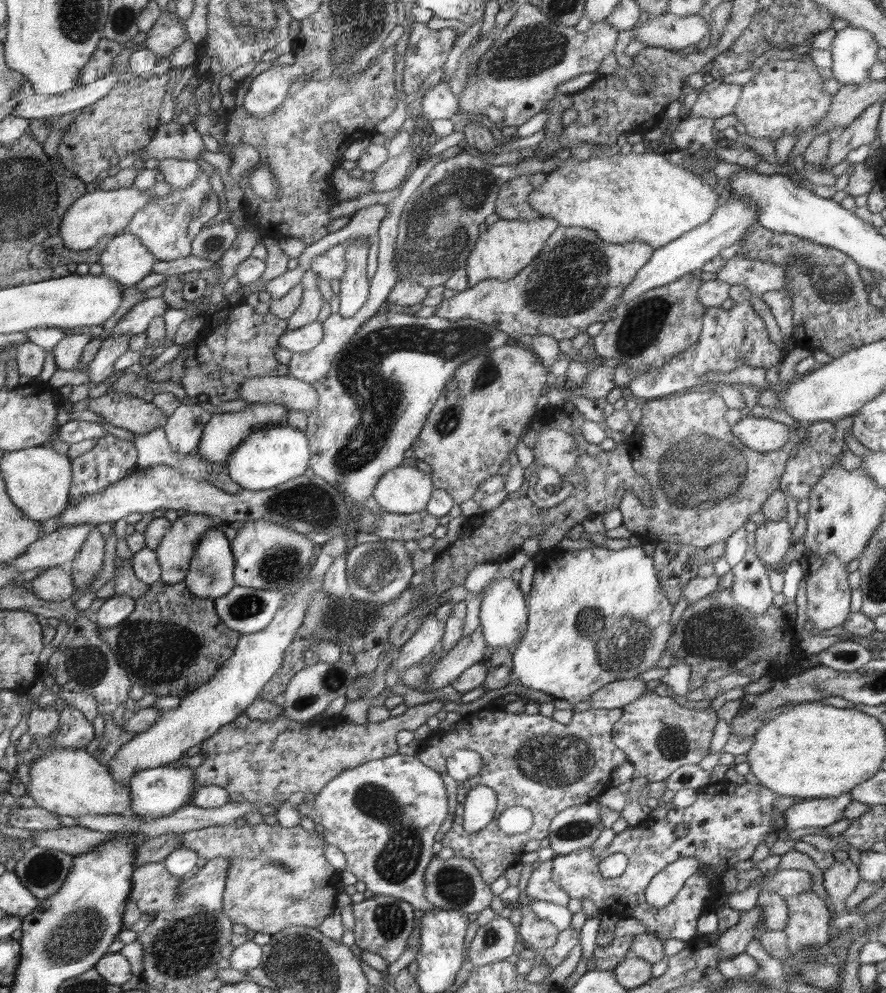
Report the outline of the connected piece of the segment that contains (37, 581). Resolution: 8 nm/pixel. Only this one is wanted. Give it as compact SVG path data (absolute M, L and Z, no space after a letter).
M66 567L45 569L32 579L32 592L40 599L52 602L62 602L75 594L71 573Z

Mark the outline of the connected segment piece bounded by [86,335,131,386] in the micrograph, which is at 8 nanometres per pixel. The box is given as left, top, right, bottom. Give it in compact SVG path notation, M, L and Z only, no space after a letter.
M129 335L102 341L101 348L98 349L94 359L89 362L88 371L86 371L92 386L101 384L112 375L118 357L130 350L128 347L130 338Z

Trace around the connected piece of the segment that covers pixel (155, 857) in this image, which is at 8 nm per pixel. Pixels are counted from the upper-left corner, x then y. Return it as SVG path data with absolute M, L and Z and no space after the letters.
M166 832L157 837L148 837L134 852L135 866L163 861L173 850L180 848L180 836L181 834Z

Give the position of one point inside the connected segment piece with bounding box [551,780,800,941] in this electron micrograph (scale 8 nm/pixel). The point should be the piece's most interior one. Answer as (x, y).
(727, 821)

